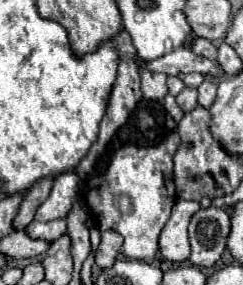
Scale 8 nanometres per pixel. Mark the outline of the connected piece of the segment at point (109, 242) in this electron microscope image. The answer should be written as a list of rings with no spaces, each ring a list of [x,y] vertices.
[[[109,229],[109,231],[103,231],[101,233],[101,243],[95,251],[95,261],[101,269],[107,269],[115,263],[119,251],[121,251],[121,245],[123,245],[123,239],[117,231]]]

